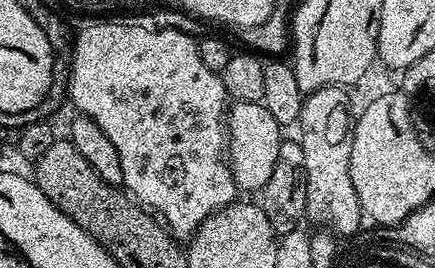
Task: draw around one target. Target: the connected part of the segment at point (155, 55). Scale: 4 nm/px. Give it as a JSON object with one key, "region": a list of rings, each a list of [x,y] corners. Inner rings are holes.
{"region":[[[101,20],[98,24],[89,24],[72,41],[73,65],[69,68],[69,80],[81,88],[69,92],[69,100],[81,111],[87,120],[94,120],[102,136],[111,138],[115,150],[119,150],[119,166],[123,166],[123,188],[138,204],[156,214],[166,228],[177,237],[178,241],[190,239],[198,226],[213,212],[227,207],[238,199],[239,189],[233,180],[233,169],[225,159],[227,156],[227,97],[225,87],[218,73],[207,70],[203,58],[199,58],[197,40],[177,28],[148,28],[145,24],[120,24],[117,20]]]}

